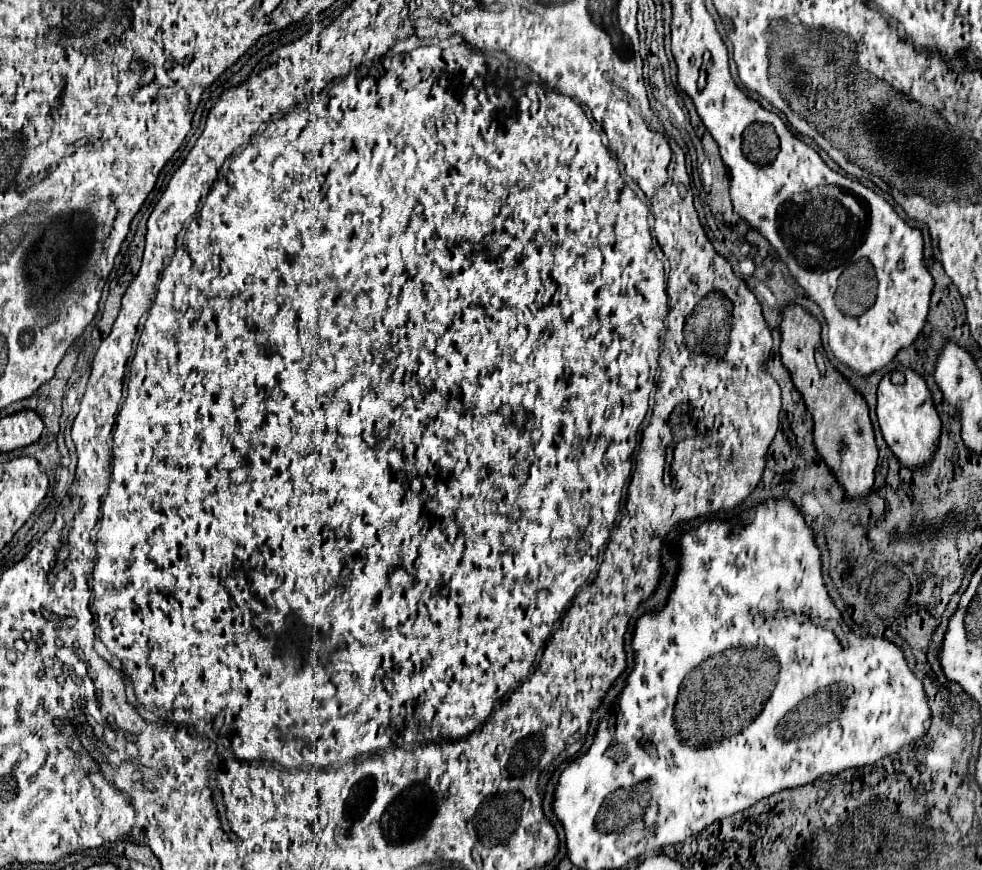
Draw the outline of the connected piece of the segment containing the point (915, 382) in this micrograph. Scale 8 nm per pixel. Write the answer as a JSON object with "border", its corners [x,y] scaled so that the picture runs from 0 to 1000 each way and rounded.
{"border":[[[914,418],[914,428],[921,428],[921,441],[910,441],[906,430],[898,432],[894,441],[894,485],[898,501],[912,526],[925,538],[943,536],[955,513],[957,501],[957,478],[949,462],[949,451],[943,444],[939,430],[931,423]]]}

